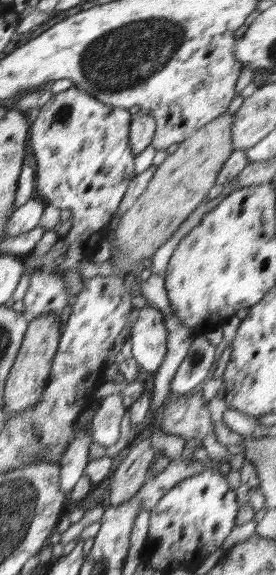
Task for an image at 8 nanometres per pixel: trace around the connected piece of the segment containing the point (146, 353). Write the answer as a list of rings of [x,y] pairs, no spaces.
[[[147,302],[140,309],[137,322],[133,322],[131,327],[133,330],[131,330],[131,336],[128,340],[132,346],[131,357],[137,362],[144,379],[148,380],[161,368],[161,364],[163,364],[163,360],[167,356],[167,340],[169,336],[164,325],[164,316],[157,307]]]

